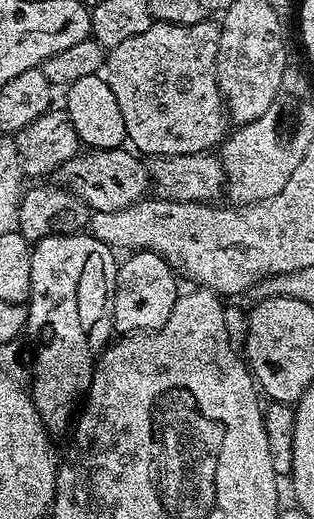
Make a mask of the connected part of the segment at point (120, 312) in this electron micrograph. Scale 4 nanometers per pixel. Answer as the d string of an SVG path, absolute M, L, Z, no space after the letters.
M145 250L135 251L118 265L114 291L114 330L118 334L145 334L162 328L172 314L180 295L179 277L163 256Z

